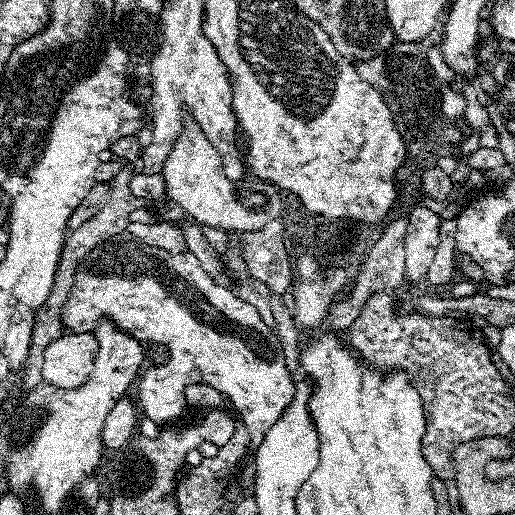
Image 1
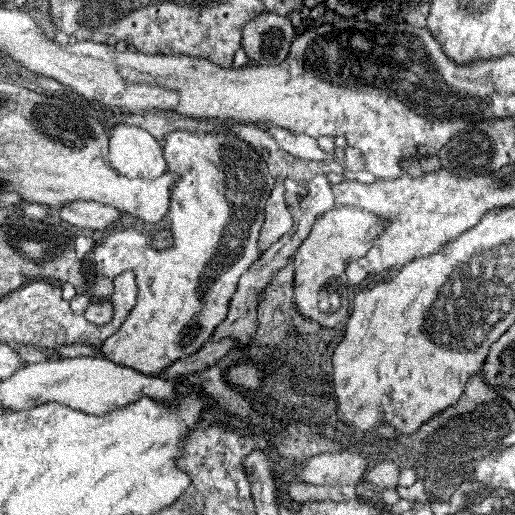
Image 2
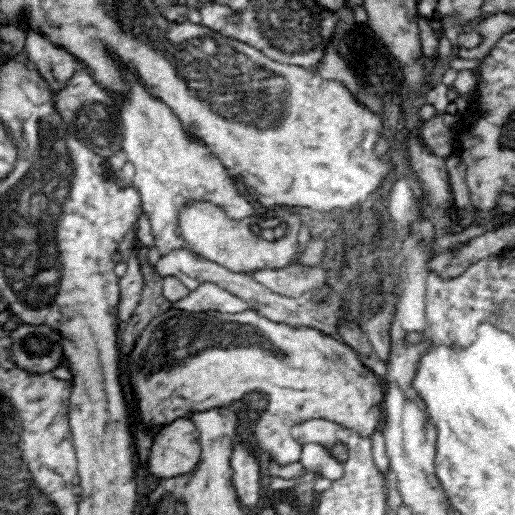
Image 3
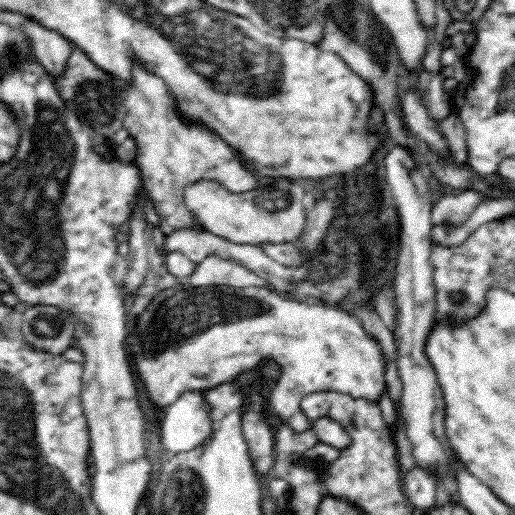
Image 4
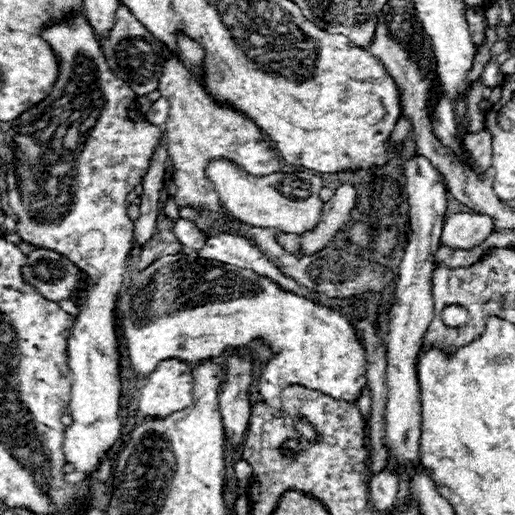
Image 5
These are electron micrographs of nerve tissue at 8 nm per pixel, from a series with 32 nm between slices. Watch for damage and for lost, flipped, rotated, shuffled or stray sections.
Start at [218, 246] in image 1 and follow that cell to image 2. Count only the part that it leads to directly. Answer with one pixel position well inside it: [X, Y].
[275, 315]

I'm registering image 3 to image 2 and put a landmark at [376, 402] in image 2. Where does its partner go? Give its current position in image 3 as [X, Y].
[361, 159]

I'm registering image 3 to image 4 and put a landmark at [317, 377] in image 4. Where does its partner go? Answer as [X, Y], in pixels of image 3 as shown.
[308, 406]

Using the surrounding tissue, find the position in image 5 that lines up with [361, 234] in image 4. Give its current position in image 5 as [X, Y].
[371, 237]

